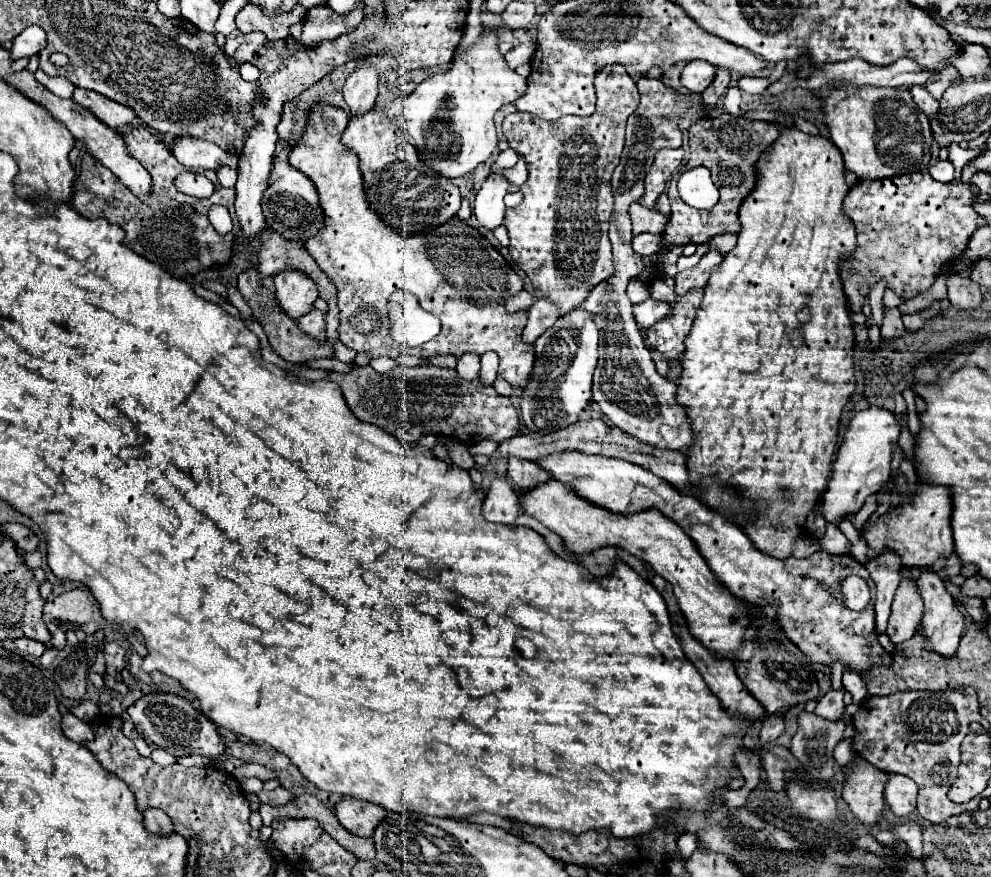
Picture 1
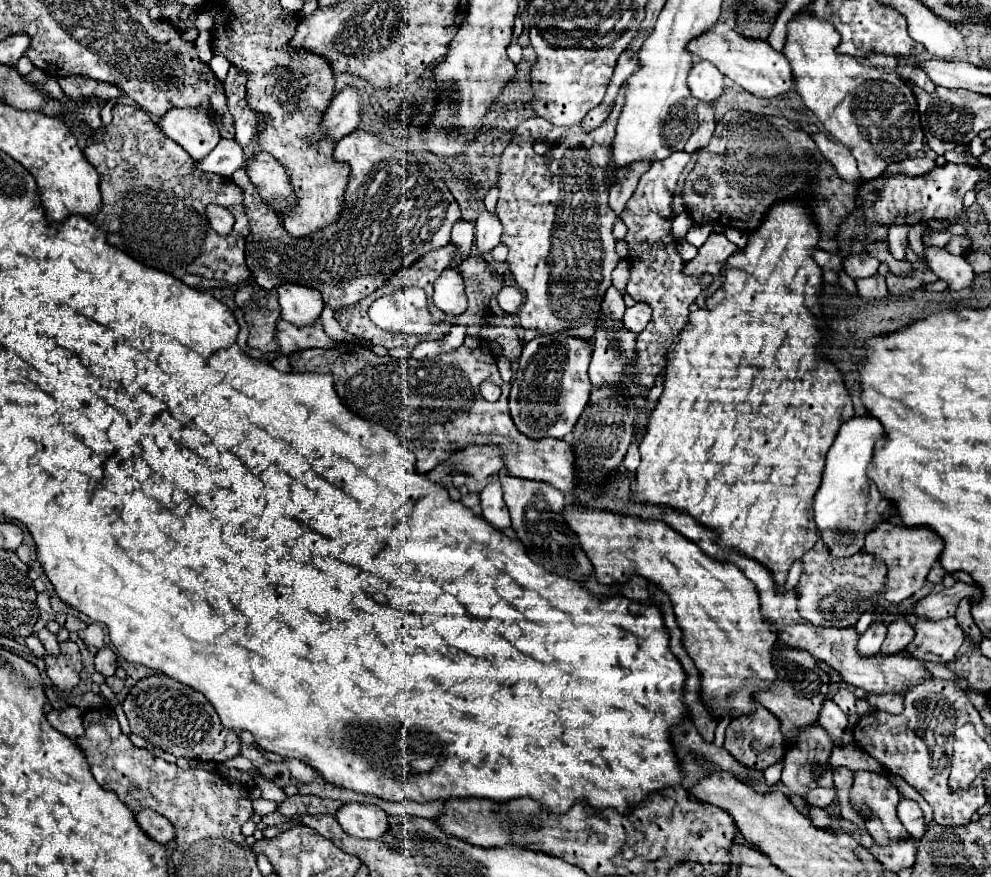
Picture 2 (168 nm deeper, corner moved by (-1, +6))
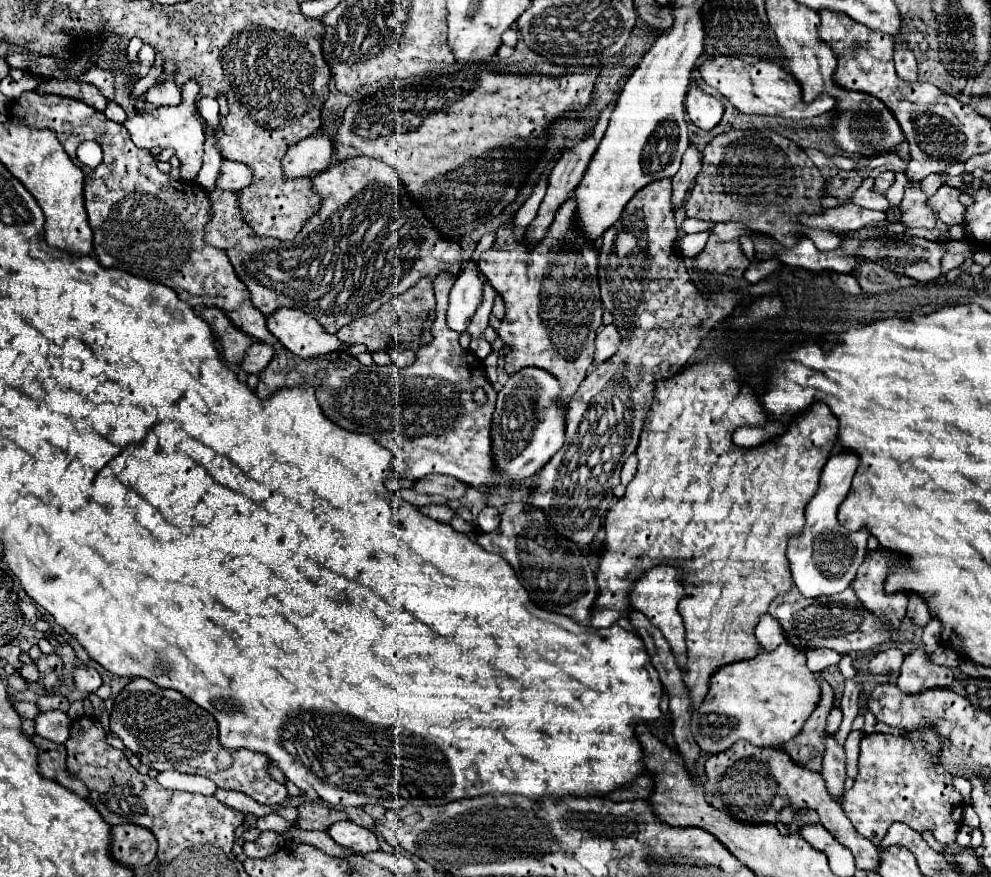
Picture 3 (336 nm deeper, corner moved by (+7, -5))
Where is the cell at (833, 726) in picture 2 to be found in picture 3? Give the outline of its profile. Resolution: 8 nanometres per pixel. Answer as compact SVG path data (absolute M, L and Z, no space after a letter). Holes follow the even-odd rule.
M824 736L824 760L822 760L822 776L826 780L826 788L830 792L830 796L834 800L842 800L842 792L844 792L844 780L846 780L846 772L844 772L844 748L842 744L834 738L834 736Z

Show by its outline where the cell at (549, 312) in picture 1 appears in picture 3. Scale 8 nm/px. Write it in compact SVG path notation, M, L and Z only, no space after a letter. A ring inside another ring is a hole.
M504 346L504 348L502 348L502 350L500 351L493 350L483 361L486 377L492 384L494 384L498 379L498 375L494 375L494 372L497 371L496 362L498 361L500 356L506 356L506 354L510 352L510 350L512 350L510 346Z

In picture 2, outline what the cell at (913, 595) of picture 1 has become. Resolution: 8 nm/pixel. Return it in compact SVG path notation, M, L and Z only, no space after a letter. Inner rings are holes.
M894 621L892 625L888 625L888 635L886 641L882 643L882 655L902 653L912 639L914 629L908 625L908 621Z

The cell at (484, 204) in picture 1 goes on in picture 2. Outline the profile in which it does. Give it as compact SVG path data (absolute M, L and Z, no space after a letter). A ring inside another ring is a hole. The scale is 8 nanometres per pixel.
M488 211L480 213L476 221L476 251L480 255L490 253L500 243L500 235L502 235L502 225L498 223L496 215Z

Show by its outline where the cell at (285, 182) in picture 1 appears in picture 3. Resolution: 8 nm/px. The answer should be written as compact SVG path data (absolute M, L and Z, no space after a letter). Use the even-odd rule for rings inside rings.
M224 160L220 168L220 176L216 180L216 186L222 190L234 190L234 188L246 188L252 184L252 172L246 164L238 164L232 160Z

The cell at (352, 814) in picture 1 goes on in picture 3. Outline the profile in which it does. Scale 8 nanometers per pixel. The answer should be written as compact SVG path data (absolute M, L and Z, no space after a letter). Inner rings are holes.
M342 820L338 824L332 824L328 834L336 844L340 844L344 848L350 848L352 852L368 854L368 852L378 850L376 834L368 828L364 828L364 826L358 826L354 822L350 822L350 820Z

